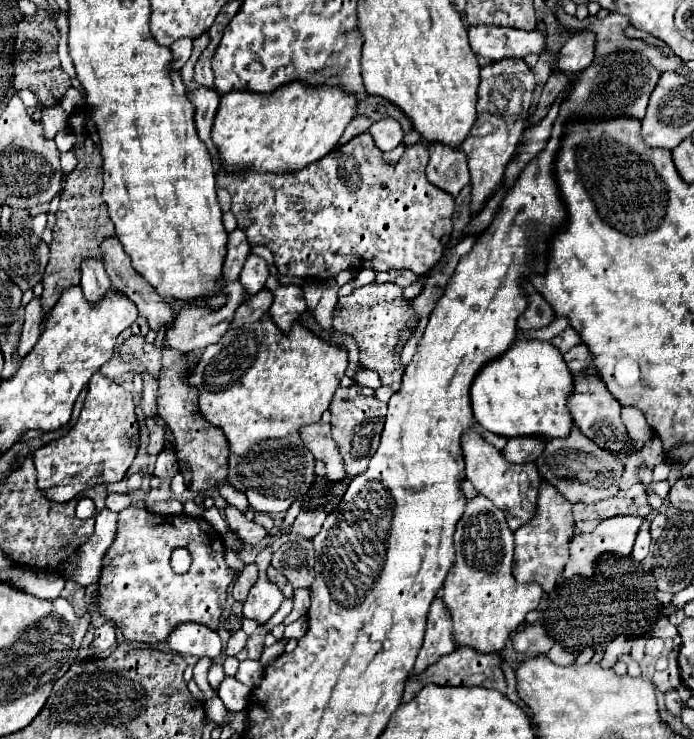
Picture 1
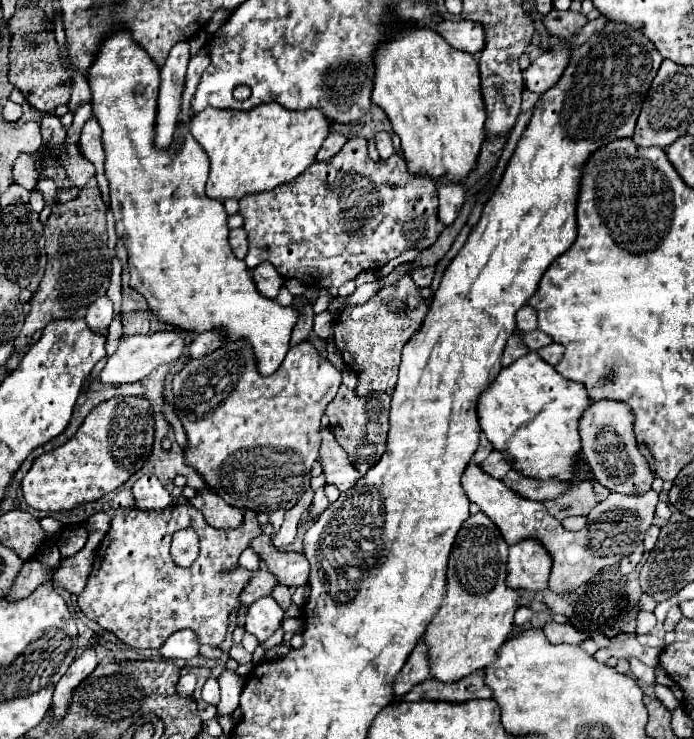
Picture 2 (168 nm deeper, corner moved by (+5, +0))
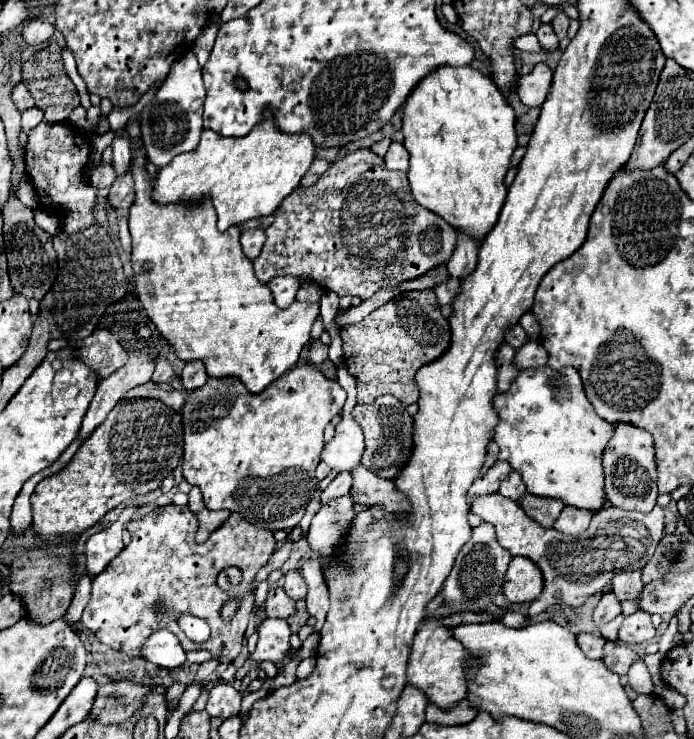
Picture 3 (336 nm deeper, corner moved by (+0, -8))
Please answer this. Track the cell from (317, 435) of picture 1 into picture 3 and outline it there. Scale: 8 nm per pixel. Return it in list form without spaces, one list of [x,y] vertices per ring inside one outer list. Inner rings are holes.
[[[355,466],[353,470],[351,494],[357,504],[379,506],[389,512],[411,512],[411,504],[403,492],[397,490],[393,480],[379,478],[365,466]]]

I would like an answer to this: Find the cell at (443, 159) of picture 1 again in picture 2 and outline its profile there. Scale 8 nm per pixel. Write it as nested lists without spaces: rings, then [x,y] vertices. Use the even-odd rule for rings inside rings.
[[[438,180],[436,182],[436,190],[438,190],[438,198],[440,198],[440,220],[448,226],[456,220],[460,206],[464,204],[464,188],[458,182],[444,182]]]

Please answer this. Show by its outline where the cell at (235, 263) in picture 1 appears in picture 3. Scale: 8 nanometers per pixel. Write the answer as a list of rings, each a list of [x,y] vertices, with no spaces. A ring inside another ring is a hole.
[[[247,228],[241,232],[241,246],[243,246],[243,252],[255,260],[261,252],[265,244],[265,230],[263,228]]]

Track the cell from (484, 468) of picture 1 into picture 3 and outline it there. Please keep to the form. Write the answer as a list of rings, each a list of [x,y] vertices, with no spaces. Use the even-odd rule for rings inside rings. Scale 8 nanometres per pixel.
[[[491,494],[473,500],[473,512],[483,520],[493,524],[497,542],[509,550],[511,556],[525,556],[537,564],[543,574],[543,592],[529,606],[529,616],[545,612],[551,604],[581,606],[589,596],[605,588],[617,572],[641,570],[653,556],[659,540],[663,538],[663,508],[655,506],[649,514],[627,512],[615,506],[599,510],[591,526],[581,536],[567,536],[555,528],[539,528],[523,508],[505,496]]]

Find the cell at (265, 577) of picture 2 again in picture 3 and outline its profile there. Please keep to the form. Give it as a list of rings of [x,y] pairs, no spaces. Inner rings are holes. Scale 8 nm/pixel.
[[[273,588],[269,590],[265,610],[271,618],[289,618],[295,614],[295,602],[283,592],[283,588]]]

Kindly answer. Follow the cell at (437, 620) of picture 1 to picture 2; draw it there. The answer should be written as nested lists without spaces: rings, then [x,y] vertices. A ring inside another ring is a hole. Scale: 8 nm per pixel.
[[[418,642],[418,646],[412,650],[410,658],[406,660],[404,668],[400,670],[396,682],[394,682],[394,692],[400,698],[406,694],[414,684],[430,678],[430,658],[428,658],[428,646],[426,642]]]

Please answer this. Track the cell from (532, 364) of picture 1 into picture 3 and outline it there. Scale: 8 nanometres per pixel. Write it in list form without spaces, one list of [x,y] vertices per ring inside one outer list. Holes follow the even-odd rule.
[[[549,366],[527,368],[517,374],[511,382],[511,388],[503,394],[497,394],[493,400],[495,412],[499,416],[499,424],[493,428],[493,440],[499,444],[499,460],[511,464],[513,470],[521,472],[523,482],[527,484],[527,492],[533,496],[555,498],[565,506],[597,512],[605,502],[603,488],[603,450],[613,436],[613,424],[599,418],[585,396],[583,384],[575,368],[565,366],[553,370]]]

